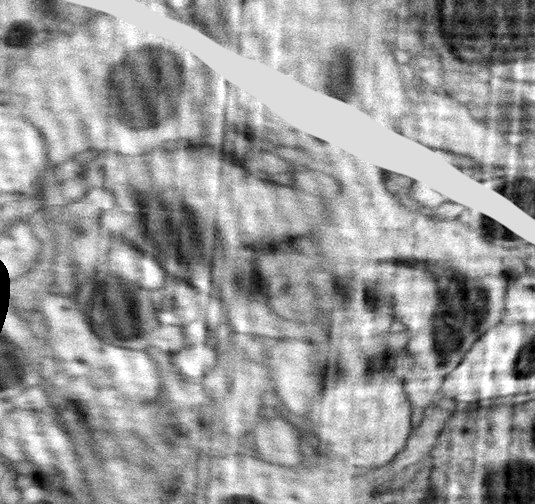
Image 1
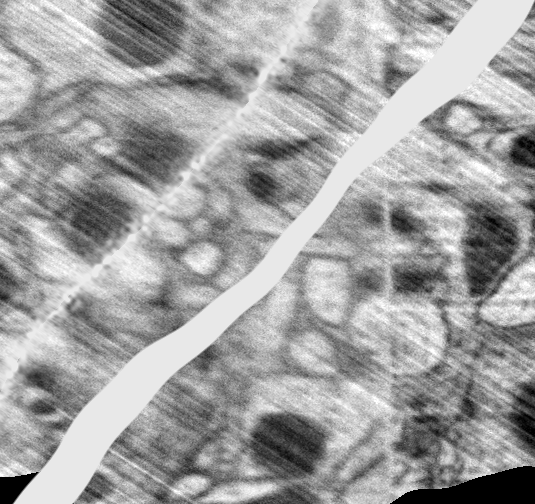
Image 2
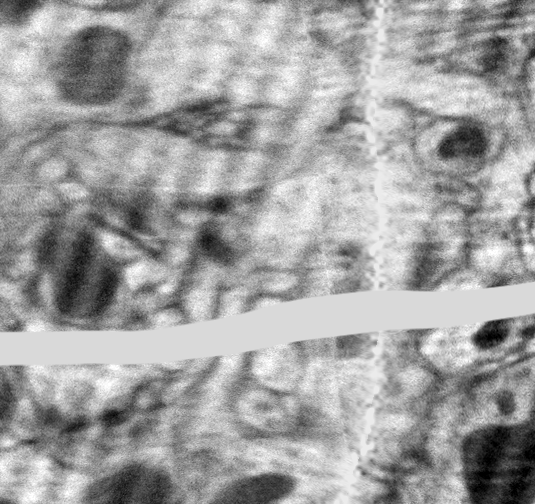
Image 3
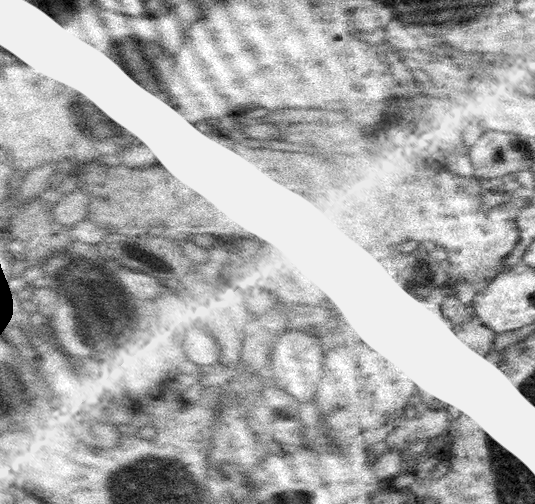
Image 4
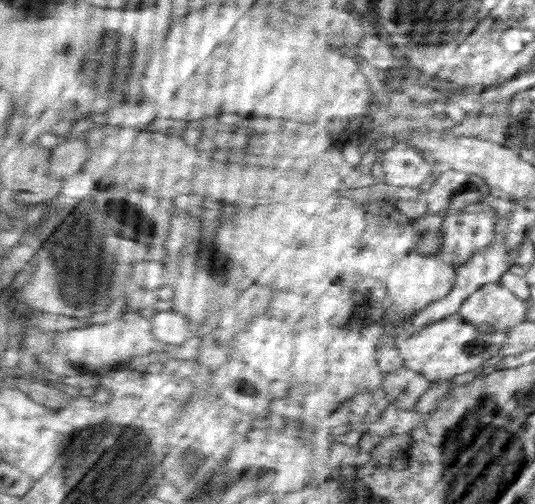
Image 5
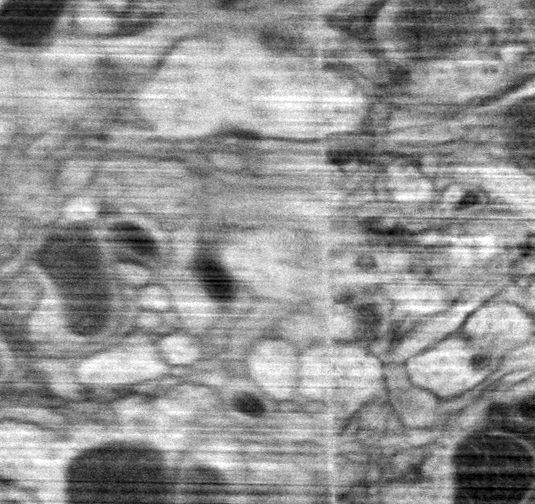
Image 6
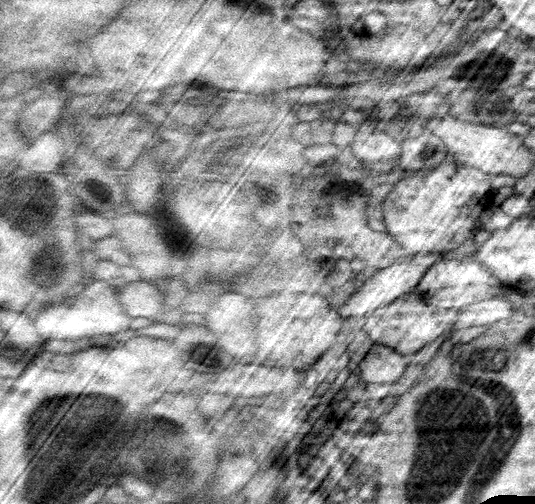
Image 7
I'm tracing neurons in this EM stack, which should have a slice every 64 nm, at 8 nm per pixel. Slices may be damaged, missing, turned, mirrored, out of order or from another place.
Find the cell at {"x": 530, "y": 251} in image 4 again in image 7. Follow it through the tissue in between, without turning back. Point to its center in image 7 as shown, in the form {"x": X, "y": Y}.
{"x": 451, "y": 284}

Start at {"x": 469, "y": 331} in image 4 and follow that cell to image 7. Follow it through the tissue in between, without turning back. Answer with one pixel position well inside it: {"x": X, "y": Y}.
{"x": 383, "y": 364}

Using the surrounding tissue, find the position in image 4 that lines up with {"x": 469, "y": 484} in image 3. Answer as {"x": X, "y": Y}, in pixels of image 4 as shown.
{"x": 494, "y": 466}

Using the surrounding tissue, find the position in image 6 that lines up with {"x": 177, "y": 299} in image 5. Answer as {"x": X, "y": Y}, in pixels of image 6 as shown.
{"x": 182, "y": 322}

